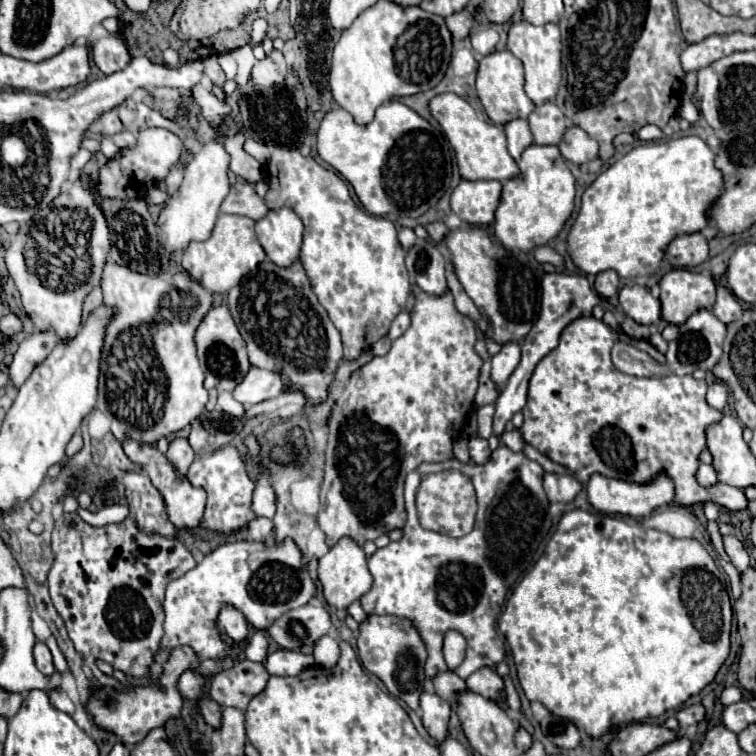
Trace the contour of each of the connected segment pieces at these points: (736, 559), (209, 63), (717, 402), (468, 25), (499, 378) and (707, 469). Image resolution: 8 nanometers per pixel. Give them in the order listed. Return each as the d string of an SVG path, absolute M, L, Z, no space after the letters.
M724 536L724 550L730 556L732 564L738 568L738 572L744 572L750 566L750 556L736 536Z
M208 56L208 58L204 58L202 62L204 62L204 74L206 74L214 84L224 86L224 82L226 82L226 74L222 72L222 68L220 68L216 56Z
M714 382L712 386L708 386L708 394L706 394L706 402L716 408L716 410L724 410L726 402L728 402L728 390L722 382Z
M460 10L460 12L446 18L446 26L452 32L454 40L462 40L470 34L470 30L474 26L474 16L468 10Z
M506 342L502 350L492 358L492 380L500 388L508 376L514 372L514 368L520 362L520 346L518 342Z
M710 464L700 466L698 472L696 472L696 482L700 486L712 486L712 484L716 484L716 472L714 472L714 468Z

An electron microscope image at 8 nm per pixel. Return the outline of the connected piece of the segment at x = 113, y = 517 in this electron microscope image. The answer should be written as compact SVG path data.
M114 504L114 506L106 506L100 512L92 514L88 510L78 510L78 516L82 520L86 520L92 526L106 526L106 524L118 524L124 522L128 518L128 508L124 504Z

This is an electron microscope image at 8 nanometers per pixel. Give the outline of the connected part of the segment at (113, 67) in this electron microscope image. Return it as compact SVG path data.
M108 36L108 38L100 38L94 46L92 46L92 56L98 64L98 68L104 74L114 74L126 68L130 56L128 50L124 46L122 40L118 40L116 36Z

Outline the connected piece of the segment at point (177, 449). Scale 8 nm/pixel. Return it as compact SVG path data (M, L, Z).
M174 438L170 442L170 446L168 446L166 456L182 474L186 474L192 460L194 460L194 452L192 452L192 448L188 444L188 438Z

